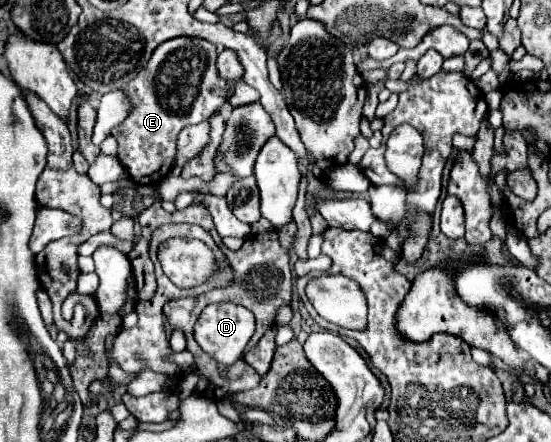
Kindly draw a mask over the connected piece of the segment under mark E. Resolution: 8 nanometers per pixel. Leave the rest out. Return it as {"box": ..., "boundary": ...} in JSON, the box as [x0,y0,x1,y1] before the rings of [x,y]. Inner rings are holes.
{"box":[113,38,229,186],"boundary":[[[173,38],[157,46],[145,70],[141,70],[141,74],[137,74],[137,78],[129,82],[129,86],[125,88],[131,110],[125,122],[121,122],[113,130],[113,136],[119,142],[119,160],[125,166],[125,170],[129,172],[131,180],[135,180],[137,184],[149,184],[149,186],[159,184],[173,166],[177,134],[189,124],[207,120],[213,112],[217,112],[225,104],[229,82],[217,76],[215,60],[217,60],[217,52],[211,42],[201,40],[201,38]]]}

